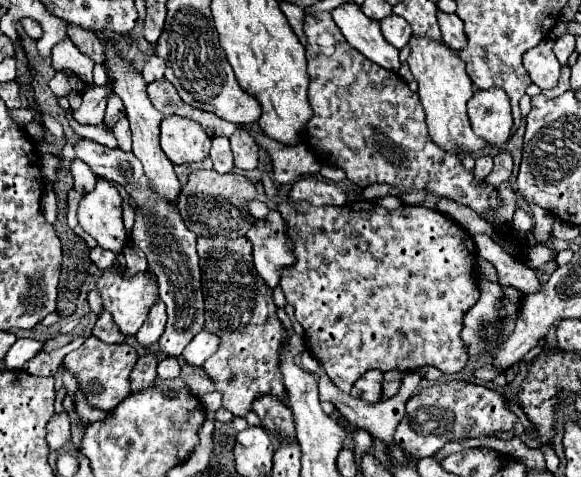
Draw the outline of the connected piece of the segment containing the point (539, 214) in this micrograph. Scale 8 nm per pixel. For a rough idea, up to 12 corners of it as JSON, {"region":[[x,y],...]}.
{"region":[[527,202],[533,212],[531,234],[537,244],[543,244],[553,236],[551,212],[537,204]]}

